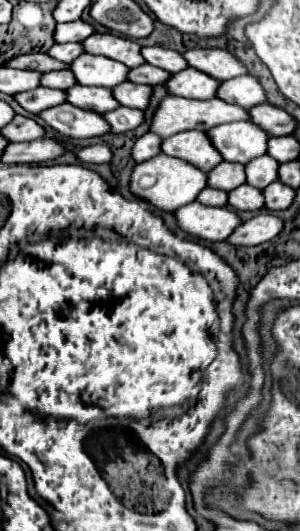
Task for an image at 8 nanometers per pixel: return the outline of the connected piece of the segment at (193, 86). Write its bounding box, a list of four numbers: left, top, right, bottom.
[166,68,218,100]

